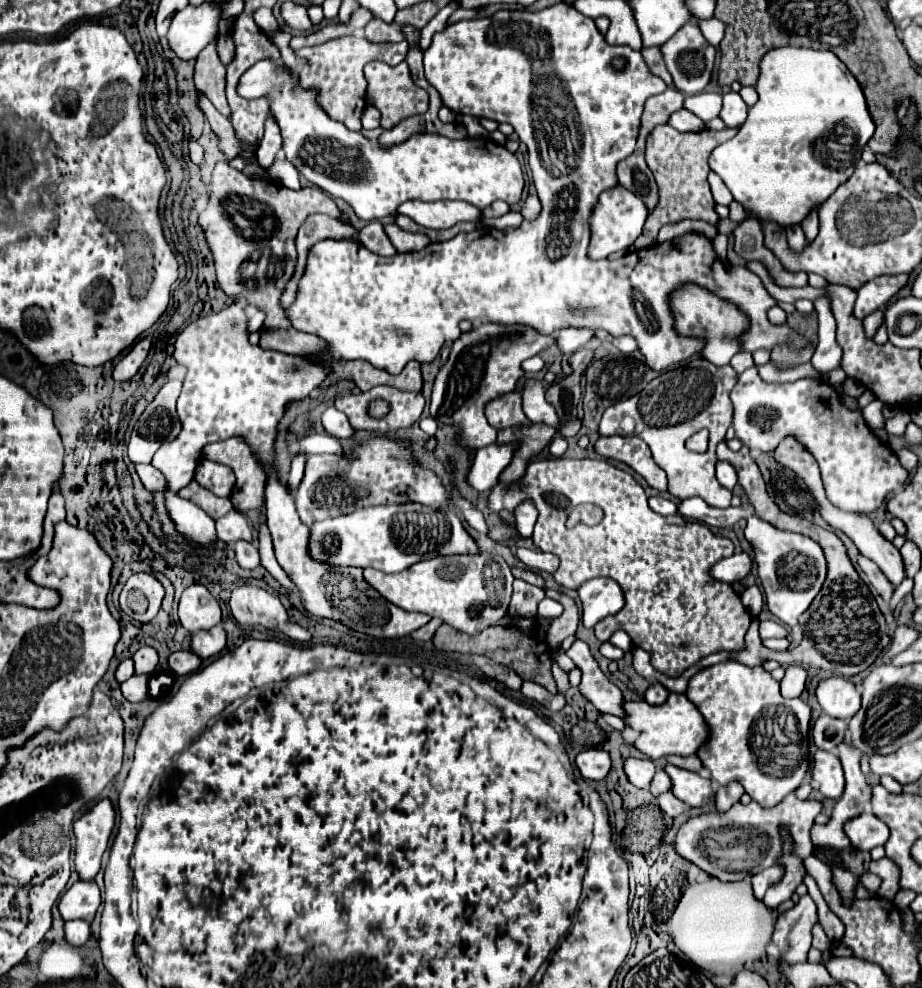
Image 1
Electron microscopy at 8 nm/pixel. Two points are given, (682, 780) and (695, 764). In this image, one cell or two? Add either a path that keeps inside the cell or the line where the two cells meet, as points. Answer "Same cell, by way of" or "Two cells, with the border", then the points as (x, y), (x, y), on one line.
Two cells, with the border (668, 762), (671, 765), (676, 765), (677, 767), (680, 767), (684, 770), (699, 772)

